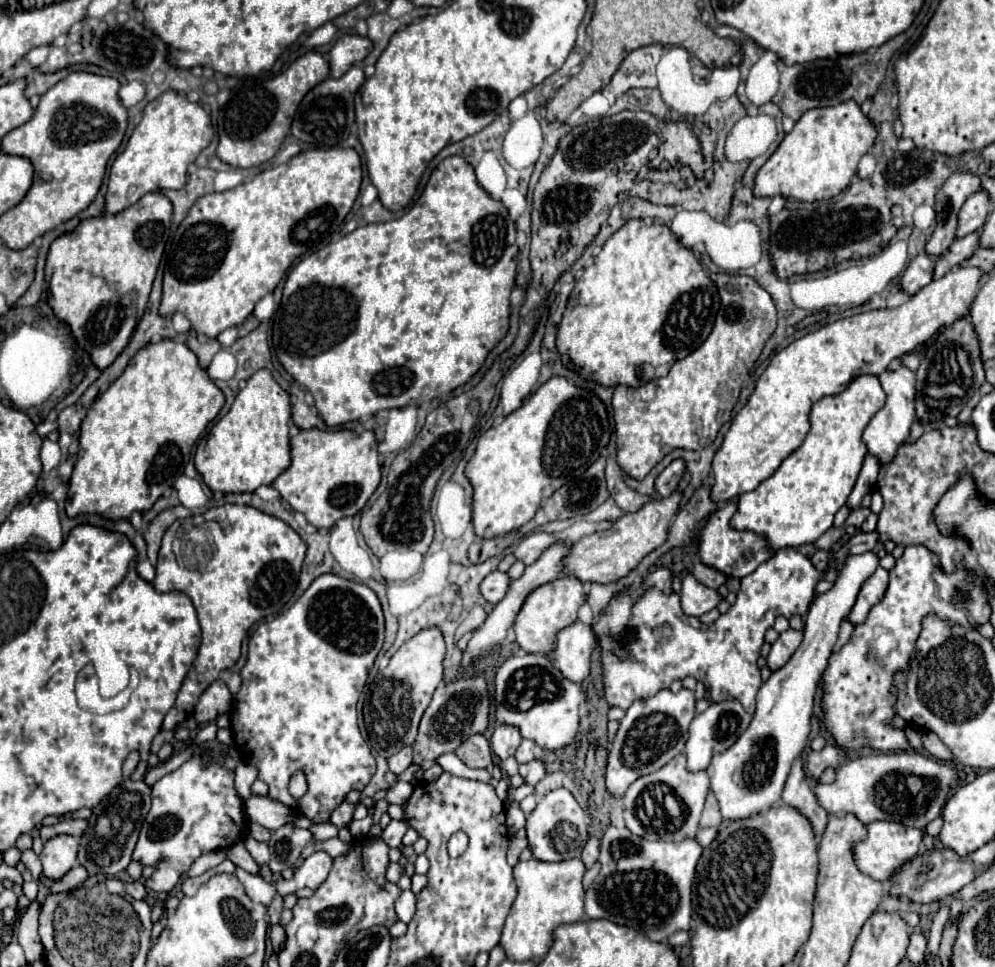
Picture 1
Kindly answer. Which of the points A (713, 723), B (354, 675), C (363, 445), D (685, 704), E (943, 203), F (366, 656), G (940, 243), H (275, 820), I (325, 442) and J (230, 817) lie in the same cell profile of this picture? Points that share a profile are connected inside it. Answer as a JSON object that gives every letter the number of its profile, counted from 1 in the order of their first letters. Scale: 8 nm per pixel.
{"A":1,"B":2,"C":3,"D":4,"E":5,"F":2,"G":5,"H":6,"I":3,"J":7}

